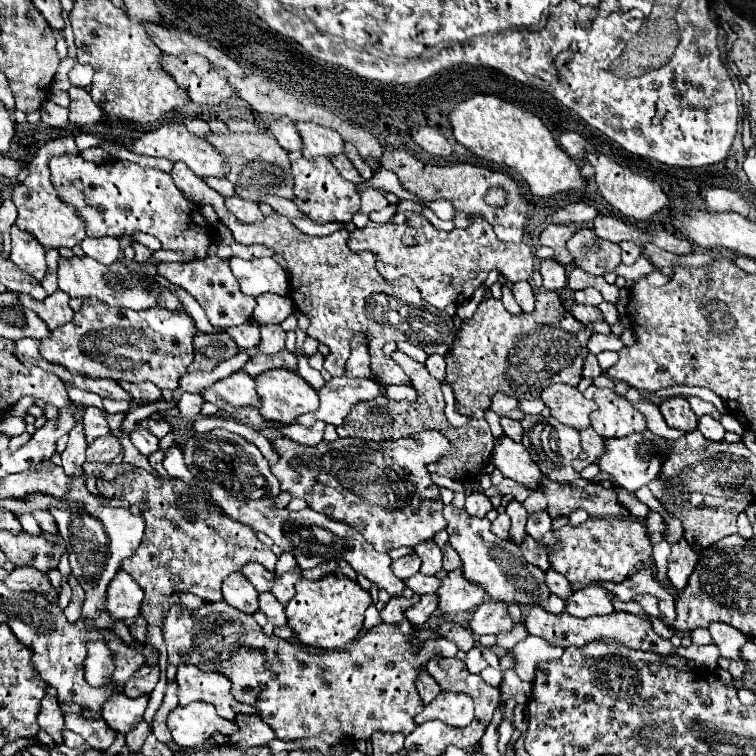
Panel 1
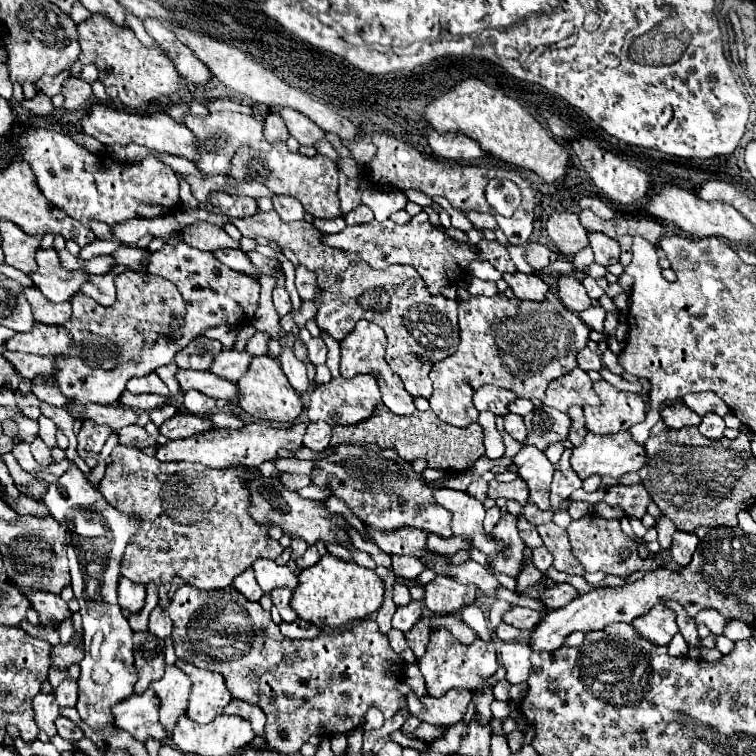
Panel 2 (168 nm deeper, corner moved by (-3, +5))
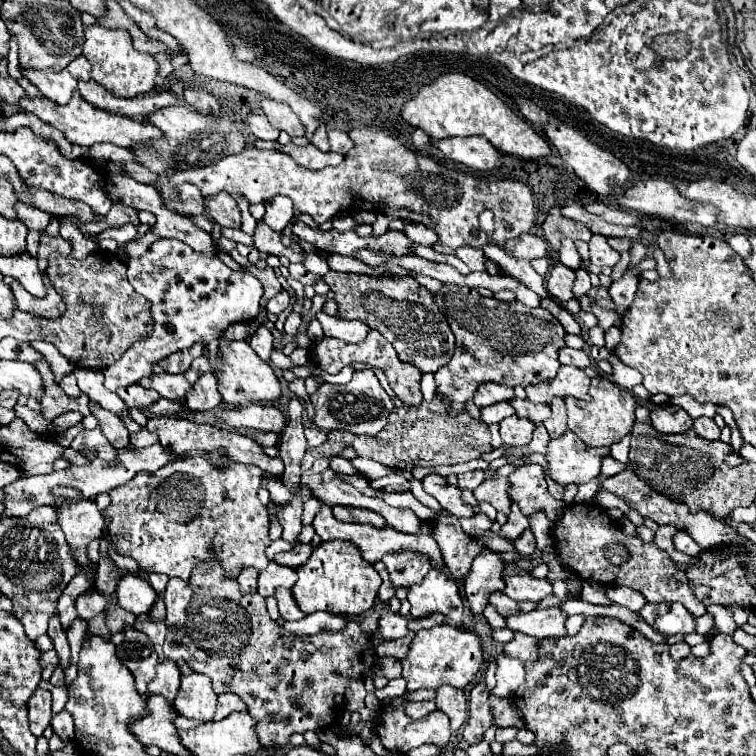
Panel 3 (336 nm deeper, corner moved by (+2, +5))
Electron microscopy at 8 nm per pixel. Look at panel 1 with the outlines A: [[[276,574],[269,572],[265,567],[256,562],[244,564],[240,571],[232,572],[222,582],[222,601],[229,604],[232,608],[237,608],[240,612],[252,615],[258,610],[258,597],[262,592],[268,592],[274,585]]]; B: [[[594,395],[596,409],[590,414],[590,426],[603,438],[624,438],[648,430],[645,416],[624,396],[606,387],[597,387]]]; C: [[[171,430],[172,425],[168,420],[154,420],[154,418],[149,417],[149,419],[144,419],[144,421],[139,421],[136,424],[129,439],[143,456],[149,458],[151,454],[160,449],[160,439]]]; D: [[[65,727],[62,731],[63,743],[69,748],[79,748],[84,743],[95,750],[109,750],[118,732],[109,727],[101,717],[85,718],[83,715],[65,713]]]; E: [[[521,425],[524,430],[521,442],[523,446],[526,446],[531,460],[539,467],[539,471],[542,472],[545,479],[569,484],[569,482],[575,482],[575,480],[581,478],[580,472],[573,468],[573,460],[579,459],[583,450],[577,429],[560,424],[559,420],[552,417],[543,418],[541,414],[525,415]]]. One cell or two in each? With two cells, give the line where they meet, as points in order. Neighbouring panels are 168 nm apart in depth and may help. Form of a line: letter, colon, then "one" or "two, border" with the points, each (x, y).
A: two, border (240, 570), (240, 573), (259, 593)
B: one
C: two, border (135, 427), (146, 428), (160, 438)
D: two, border (66, 726), (77, 733), (85, 742)
E: one

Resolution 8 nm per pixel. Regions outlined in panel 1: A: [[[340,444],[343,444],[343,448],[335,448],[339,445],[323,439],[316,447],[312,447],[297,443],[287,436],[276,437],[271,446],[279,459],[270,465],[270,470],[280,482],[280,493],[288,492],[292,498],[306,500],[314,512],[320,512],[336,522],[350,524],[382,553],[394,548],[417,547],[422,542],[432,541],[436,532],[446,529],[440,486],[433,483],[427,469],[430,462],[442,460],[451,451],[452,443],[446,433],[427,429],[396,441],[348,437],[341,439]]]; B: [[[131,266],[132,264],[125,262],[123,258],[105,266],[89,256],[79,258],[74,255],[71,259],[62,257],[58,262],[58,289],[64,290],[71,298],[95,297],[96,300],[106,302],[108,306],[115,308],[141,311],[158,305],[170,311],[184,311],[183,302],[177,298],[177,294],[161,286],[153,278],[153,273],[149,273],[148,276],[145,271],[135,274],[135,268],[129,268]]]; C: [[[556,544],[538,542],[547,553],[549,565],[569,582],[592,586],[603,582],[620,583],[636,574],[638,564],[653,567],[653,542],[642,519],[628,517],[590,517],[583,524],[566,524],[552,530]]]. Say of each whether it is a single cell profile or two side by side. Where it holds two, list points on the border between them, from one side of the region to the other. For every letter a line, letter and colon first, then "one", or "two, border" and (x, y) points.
A: one
B: one
C: one

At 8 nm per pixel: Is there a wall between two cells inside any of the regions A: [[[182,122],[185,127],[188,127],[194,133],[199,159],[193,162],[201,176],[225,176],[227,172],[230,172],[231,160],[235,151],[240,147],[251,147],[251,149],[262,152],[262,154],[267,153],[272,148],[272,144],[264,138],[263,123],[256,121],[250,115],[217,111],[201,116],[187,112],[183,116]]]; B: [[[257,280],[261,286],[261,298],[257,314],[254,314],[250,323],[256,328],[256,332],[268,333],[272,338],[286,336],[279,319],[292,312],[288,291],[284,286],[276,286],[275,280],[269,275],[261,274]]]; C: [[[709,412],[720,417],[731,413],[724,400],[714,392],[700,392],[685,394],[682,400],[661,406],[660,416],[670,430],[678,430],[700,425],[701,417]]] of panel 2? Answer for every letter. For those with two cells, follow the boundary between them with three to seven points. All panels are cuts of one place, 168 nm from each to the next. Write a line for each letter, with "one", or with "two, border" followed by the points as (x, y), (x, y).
A: one
B: two, border (277, 286), (272, 291), (271, 298), (274, 309), (279, 317)
C: two, border (680, 400), (690, 408), (700, 418)

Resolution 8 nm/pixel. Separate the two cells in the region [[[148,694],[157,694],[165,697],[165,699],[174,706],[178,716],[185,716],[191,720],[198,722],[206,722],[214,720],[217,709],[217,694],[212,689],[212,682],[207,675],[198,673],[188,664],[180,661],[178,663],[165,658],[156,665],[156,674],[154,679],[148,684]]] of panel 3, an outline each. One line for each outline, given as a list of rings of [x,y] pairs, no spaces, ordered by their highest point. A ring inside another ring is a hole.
[[[165,658],[156,665],[154,679],[148,684],[148,694],[161,695],[171,706],[174,706],[180,685],[178,664]]]
[[[180,661],[177,663],[180,670],[180,682],[177,698],[175,699],[174,708],[178,716],[185,716],[191,720],[198,722],[206,722],[214,720],[215,712],[217,709],[217,694],[212,689],[212,682],[207,675],[198,673],[193,668],[188,667],[188,664]]]

